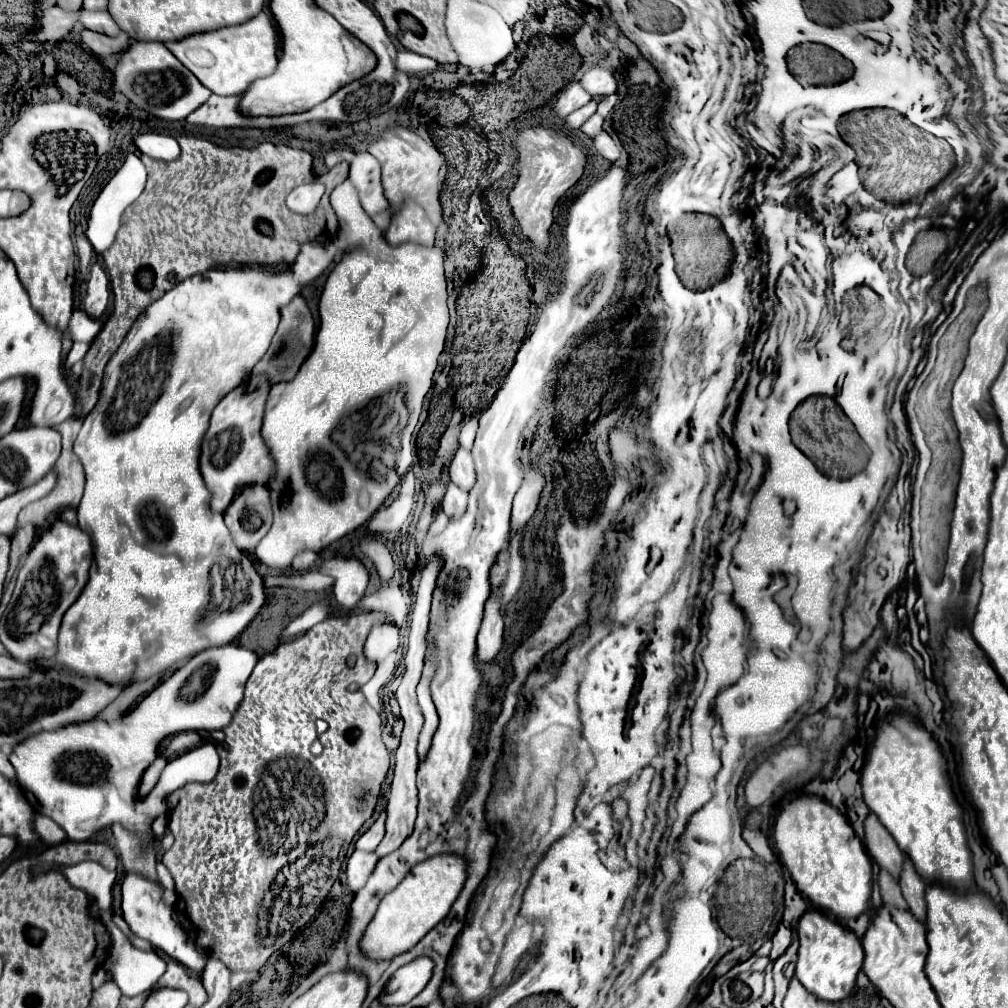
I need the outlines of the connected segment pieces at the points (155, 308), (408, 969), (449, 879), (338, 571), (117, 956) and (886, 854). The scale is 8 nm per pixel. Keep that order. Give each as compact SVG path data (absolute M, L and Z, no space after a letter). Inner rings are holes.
M310 241L310 243L302 245L300 255L297 256L294 263L280 271L276 271L272 267L260 267L260 265L258 267L228 269L228 271L210 269L204 275L196 275L188 281L178 283L162 299L154 301L144 313L140 313L140 317L134 321L134 325L128 331L128 335L124 337L122 345L118 347L118 351L108 361L106 369L104 369L100 399L94 405L94 409L86 415L84 425L82 425L82 429L80 429L76 441L74 441L74 453L78 455L80 461L88 463L88 479L90 479L90 483L94 483L94 485L86 485L84 497L82 497L80 507L78 507L78 525L92 539L94 561L92 561L92 567L90 567L88 585L84 587L84 591L80 593L76 603L62 617L62 625L60 625L60 633L58 633L58 651L54 655L56 663L64 663L70 669L76 669L78 673L92 673L92 677L104 677L104 681L128 681L128 677L134 677L134 681L142 681L142 679L148 679L148 677L160 673L162 669L170 667L172 663L180 661L188 655L196 655L196 653L200 653L204 649L210 649L210 647L228 645L254 619L254 615L258 613L258 609L264 603L262 579L244 555L240 559L242 567L232 565L232 559L220 559L222 547L224 547L224 557L232 557L234 547L232 547L230 531L224 525L222 515L210 511L210 493L208 493L208 489L204 485L204 479L202 479L202 473L200 473L200 445L202 445L202 439L208 431L212 409L222 401L222 397L226 397L232 389L236 389L242 381L246 381L250 377L250 371L254 369L254 365L268 351L268 347L272 343L272 337L276 335L278 325L280 325L280 309L286 307L296 295L302 293L302 289L306 285L310 285L314 279L318 279L322 275L322 271L326 271L330 267L336 251L338 249L336 249L334 243L324 245L324 243L318 243L318 241ZM244 575L250 583L246 601L242 601L244 599ZM208 597L212 597L210 609L208 609L208 603L206 603ZM232 601L242 601L242 603L228 609L228 605L232 605Z
M418 957L412 963L400 967L386 985L386 993L380 995L386 1005L404 1005L412 1001L430 981L434 961L430 957Z
M440 853L414 865L410 873L400 881L400 885L380 901L374 919L368 925L364 939L360 941L362 951L372 959L392 959L408 951L448 915L466 879L468 861L456 853Z
M346 557L346 567L336 567L336 563L330 561L328 573L334 577L336 601L346 609L354 607L364 595L370 581L366 565L356 557Z
M92 903L92 915L100 919L110 937L112 937L112 955L114 965L112 965L112 975L116 985L126 997L136 997L140 993L146 993L152 989L152 985L164 975L166 963L158 953L152 951L140 951L136 949L130 939L110 921L108 913L100 913L98 905ZM150 967L162 967L162 973L154 975L150 973Z
M874 813L868 815L864 829L866 829L866 849L872 855L872 859L882 869L886 869L896 881L900 881L900 869L904 865L904 855L898 849L892 835L880 825Z

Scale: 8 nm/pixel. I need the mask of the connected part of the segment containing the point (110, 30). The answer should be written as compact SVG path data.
M84 11L80 17L80 23L86 29L108 33L110 37L116 37L120 33L118 23L112 19L112 15L108 11Z

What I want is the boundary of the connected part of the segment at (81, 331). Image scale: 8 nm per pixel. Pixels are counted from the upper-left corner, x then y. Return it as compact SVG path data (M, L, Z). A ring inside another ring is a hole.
M76 309L68 323L68 335L72 341L92 343L96 335L102 331L104 323L100 319L92 319L84 309Z

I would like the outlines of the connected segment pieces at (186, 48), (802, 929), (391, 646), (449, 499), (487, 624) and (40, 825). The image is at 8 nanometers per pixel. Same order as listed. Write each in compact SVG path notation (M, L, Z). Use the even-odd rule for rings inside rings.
M264 11L242 25L194 33L180 41L166 41L164 45L200 79L202 85L212 89L216 95L244 93L252 81L270 75L278 65L278 33L270 15Z
M814 909L800 919L798 937L800 937L800 949L796 963L796 979L820 1001L840 1003L846 997L850 997L856 987L856 979L864 961L864 949L860 939L846 925Z
M388 623L388 625L378 625L372 629L370 637L366 639L366 657L380 663L386 655L394 653L400 643L400 633L398 627Z
M448 483L446 497L442 501L442 509L444 509L446 517L458 519L462 515L462 511L466 511L466 505L468 505L468 493L458 489L458 487L454 487L452 483Z
M492 597L492 601L488 601L486 605L486 617L478 633L478 661L482 663L496 661L498 653L502 651L502 635L504 635L504 623L496 609L496 597Z
M40 813L34 815L34 831L40 833L40 839L48 845L66 841L66 833L60 829L60 825L56 825L52 819L48 819L46 815L40 815Z

